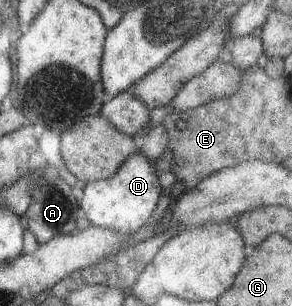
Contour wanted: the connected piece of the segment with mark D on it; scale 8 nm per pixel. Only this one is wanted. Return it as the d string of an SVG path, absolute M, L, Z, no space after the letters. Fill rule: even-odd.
M140 152L135 153L109 179L87 182L83 189L83 199L79 202L81 215L95 227L133 235L151 218L158 205L162 194L159 178L153 163Z

